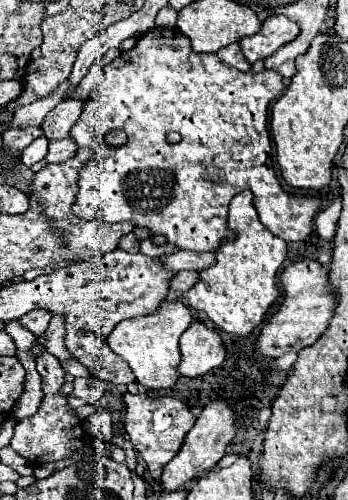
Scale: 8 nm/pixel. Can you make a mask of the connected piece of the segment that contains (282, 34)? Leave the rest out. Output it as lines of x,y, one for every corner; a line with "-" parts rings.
268,16
264,20
260,32
240,40
240,46
242,46
242,52
248,58
248,62
254,64
260,58
272,56
280,46
292,42
296,38
298,30
300,28
290,18

